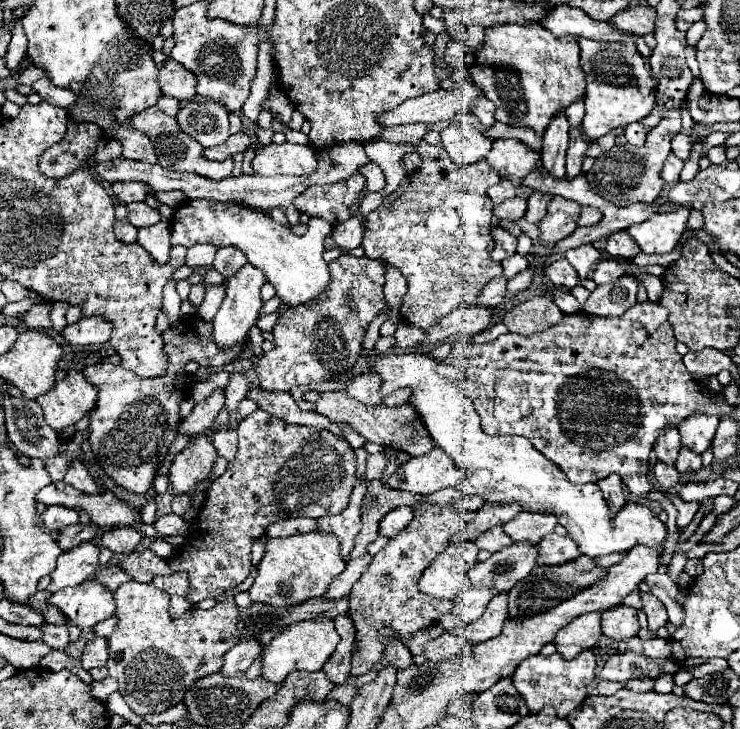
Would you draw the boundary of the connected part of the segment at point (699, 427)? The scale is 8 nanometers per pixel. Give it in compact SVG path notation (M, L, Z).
M690 415L680 427L680 441L684 447L688 447L692 453L696 455L702 455L710 443L712 443L712 437L716 433L716 427L718 427L718 417L714 415Z

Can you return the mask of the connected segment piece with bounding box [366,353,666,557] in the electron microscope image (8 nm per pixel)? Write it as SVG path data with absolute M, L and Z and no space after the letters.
M402 353L402 355L372 355L366 357L368 365L370 365L370 373L380 375L380 395L388 397L392 395L396 389L410 389L412 395L408 399L408 403L416 409L416 413L420 415L426 431L430 433L432 441L444 449L444 453L462 469L464 479L462 479L462 493L472 493L472 495L480 495L486 499L486 503L492 505L502 505L502 503L520 503L522 511L530 511L530 513L552 513L558 517L560 525L564 525L568 529L568 535L576 541L576 545L580 547L580 551L588 557L598 557L598 555L610 555L610 553L624 553L628 549L632 549L638 543L646 543L646 545L658 545L666 539L666 527L660 519L656 519L652 515L652 511L646 505L640 503L632 503L628 501L622 511L618 511L614 517L610 515L610 507L606 507L606 499L602 497L602 493L598 491L598 487L594 483L586 483L586 485L574 485L566 479L566 473L550 463L546 457L542 457L540 451L534 449L534 445L530 443L530 439L526 437L512 437L512 435L486 435L480 427L480 417L474 409L474 403L470 401L468 395L462 393L460 389L460 369L454 365L446 365L440 359L434 359L432 355L426 353Z

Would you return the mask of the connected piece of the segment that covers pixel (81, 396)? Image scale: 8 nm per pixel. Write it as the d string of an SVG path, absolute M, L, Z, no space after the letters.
M68 371L62 381L36 401L44 411L46 423L60 433L64 427L76 423L86 411L92 411L96 397L98 387L86 383L82 371Z

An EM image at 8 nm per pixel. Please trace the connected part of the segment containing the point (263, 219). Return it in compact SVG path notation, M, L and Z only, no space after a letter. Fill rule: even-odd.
M184 201L174 213L172 221L172 245L192 247L198 243L210 243L216 247L238 247L252 265L264 269L268 281L276 289L284 307L298 307L312 303L326 293L330 285L330 269L322 259L324 239L332 233L332 227L324 219L310 219L308 231L296 237L290 227L284 227L270 219L270 215L260 213L250 207L234 207L226 203L210 201Z

